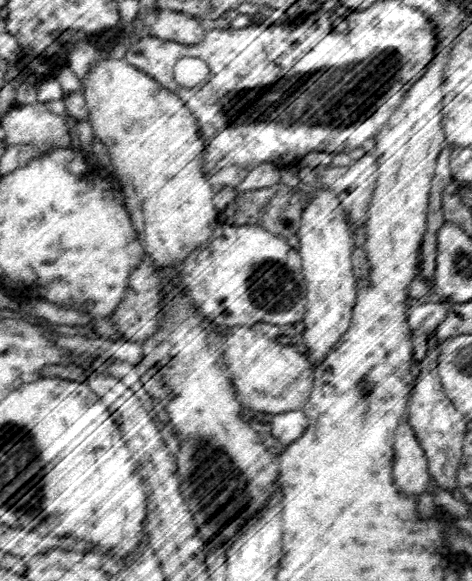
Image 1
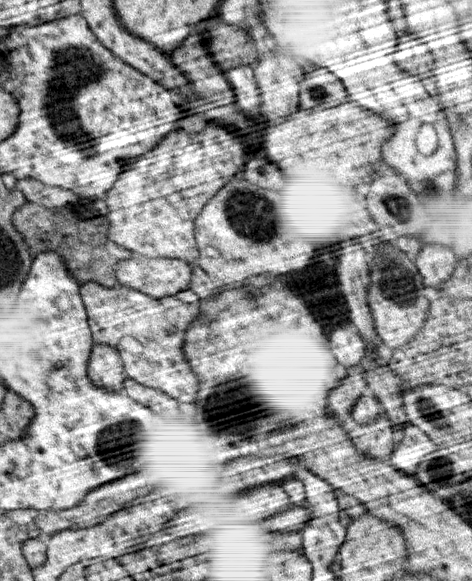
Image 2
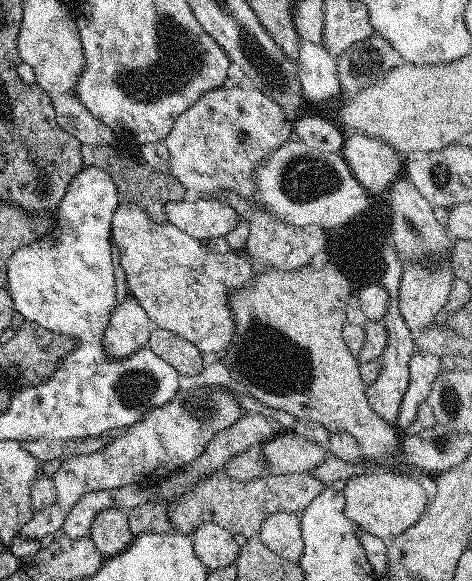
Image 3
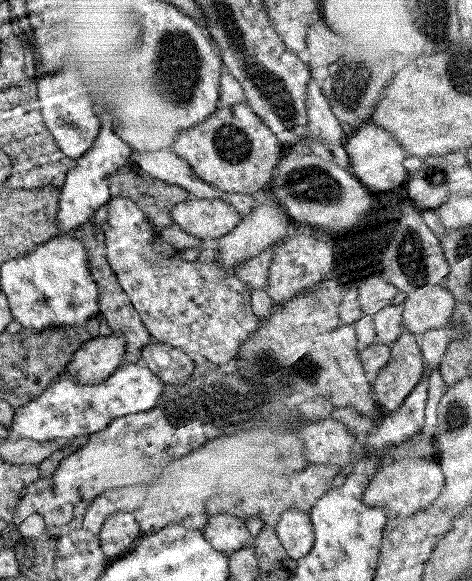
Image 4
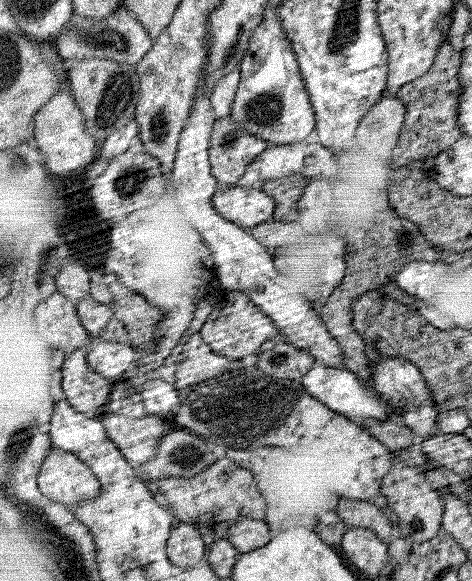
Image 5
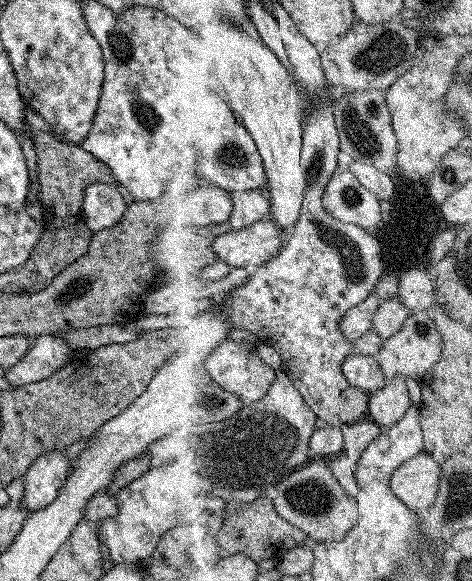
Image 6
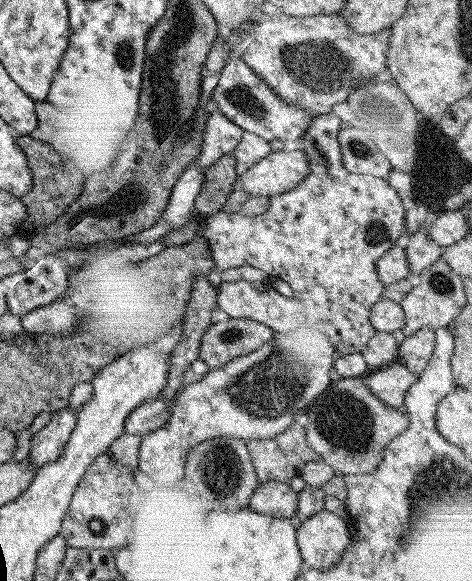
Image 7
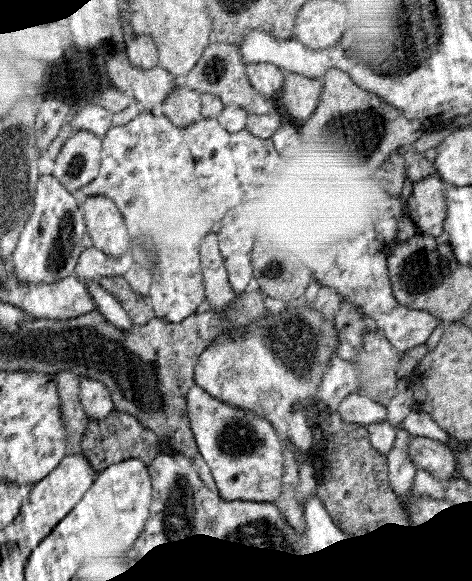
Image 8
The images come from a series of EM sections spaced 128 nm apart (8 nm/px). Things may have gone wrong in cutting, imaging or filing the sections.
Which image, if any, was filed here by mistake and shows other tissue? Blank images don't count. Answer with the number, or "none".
1

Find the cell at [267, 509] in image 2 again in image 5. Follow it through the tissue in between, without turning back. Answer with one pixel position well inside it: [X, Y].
[137, 438]

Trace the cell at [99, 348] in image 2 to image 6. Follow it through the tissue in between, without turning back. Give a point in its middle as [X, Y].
[43, 481]

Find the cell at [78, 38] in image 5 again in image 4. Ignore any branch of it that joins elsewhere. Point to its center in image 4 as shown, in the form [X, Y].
[324, 46]

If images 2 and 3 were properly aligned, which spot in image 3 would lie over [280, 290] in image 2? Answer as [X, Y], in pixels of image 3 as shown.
[307, 248]

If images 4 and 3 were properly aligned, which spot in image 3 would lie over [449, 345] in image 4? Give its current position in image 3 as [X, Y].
[438, 351]

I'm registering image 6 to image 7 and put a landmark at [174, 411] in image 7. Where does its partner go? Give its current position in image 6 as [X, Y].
[152, 490]

